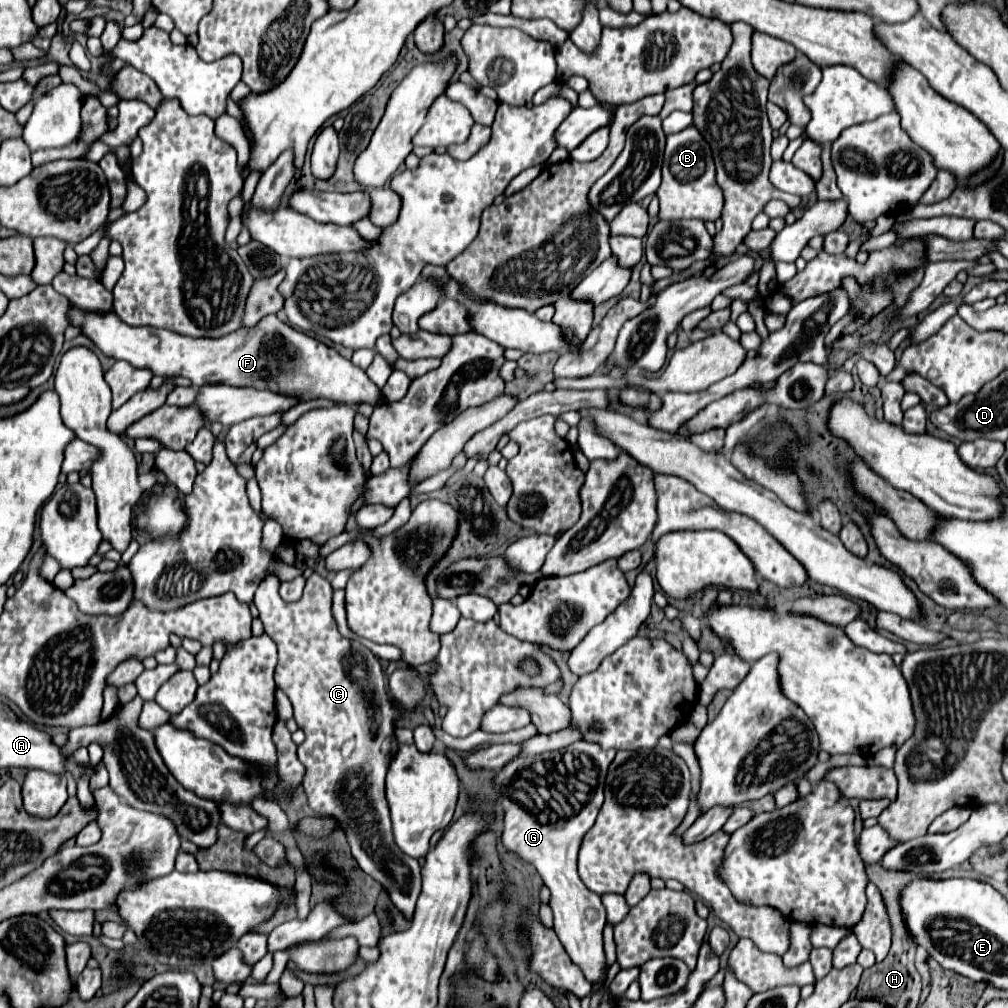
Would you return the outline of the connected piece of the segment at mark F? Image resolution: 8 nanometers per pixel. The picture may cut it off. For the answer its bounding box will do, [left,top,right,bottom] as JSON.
[71,309,387,405]

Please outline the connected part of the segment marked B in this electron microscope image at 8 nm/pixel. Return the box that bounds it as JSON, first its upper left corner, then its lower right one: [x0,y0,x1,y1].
[657,125,723,219]

